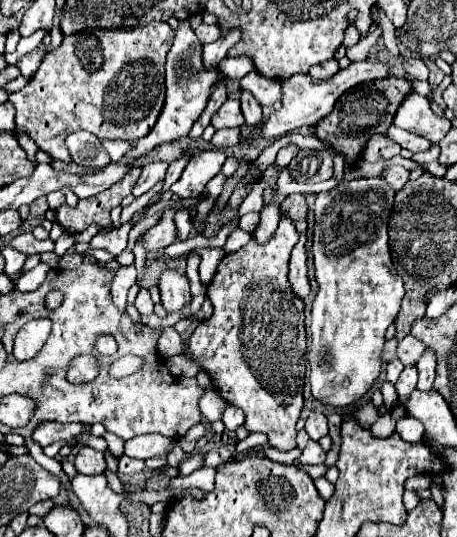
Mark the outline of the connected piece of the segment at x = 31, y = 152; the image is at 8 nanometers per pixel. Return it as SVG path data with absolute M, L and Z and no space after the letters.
M24 133L17 134L16 137L21 148L26 152L28 159L34 165L37 165L35 154L38 151L38 148L35 142L27 134Z

